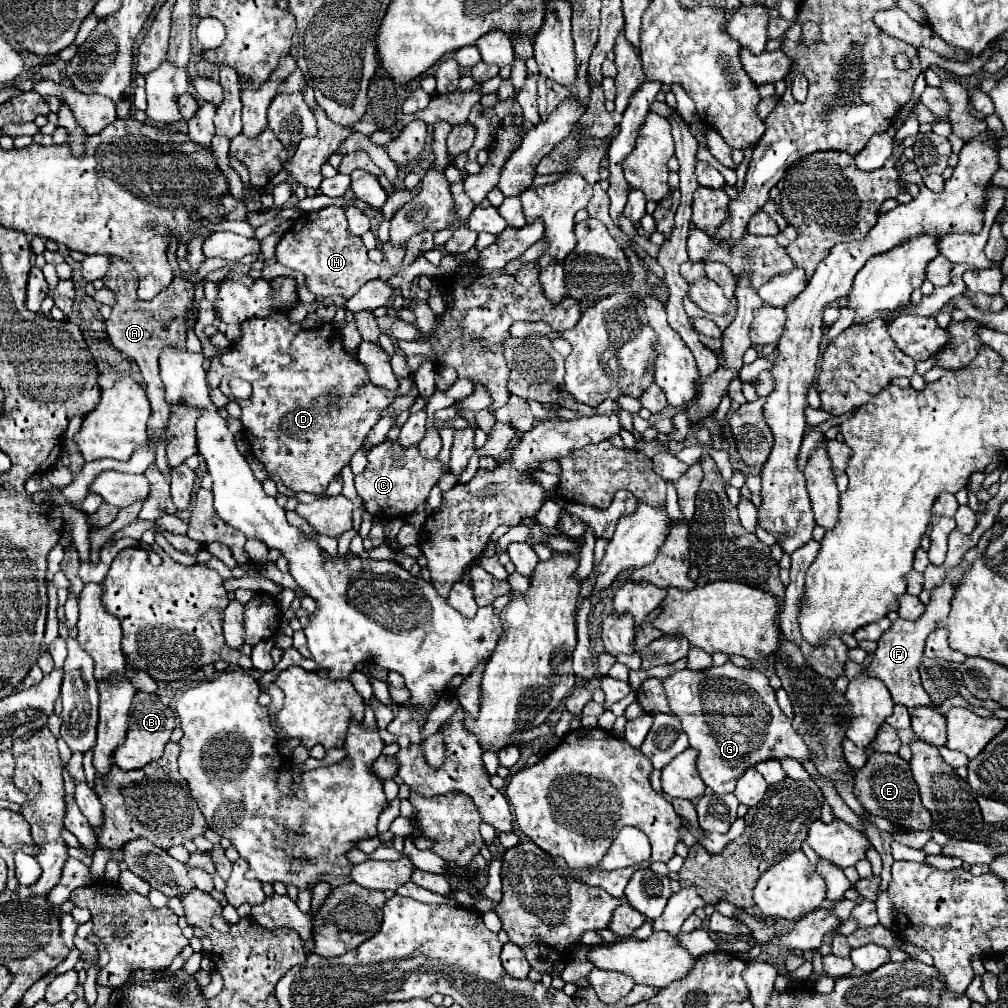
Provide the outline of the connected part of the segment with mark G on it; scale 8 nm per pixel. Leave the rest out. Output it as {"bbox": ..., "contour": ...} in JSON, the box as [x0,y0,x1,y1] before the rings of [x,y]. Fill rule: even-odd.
{"bbox":[662,662,810,792],"contour":[[[732,662],[694,672],[684,668],[664,678],[662,684],[670,710],[680,716],[690,746],[698,750],[698,774],[712,792],[732,792],[738,778],[764,760],[810,760],[802,736],[792,728],[792,718],[782,714],[768,678],[758,668],[740,668]]]}

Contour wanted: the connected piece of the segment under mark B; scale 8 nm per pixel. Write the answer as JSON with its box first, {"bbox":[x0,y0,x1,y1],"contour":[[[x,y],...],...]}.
{"bbox":[114,691,176,770],"contour":[[[137,691],[134,696],[129,716],[126,740],[124,744],[120,744],[120,748],[116,748],[114,762],[124,770],[136,770],[162,756],[162,750],[170,740],[172,730],[176,728],[176,718],[174,712],[160,700],[160,696],[141,691]]]}

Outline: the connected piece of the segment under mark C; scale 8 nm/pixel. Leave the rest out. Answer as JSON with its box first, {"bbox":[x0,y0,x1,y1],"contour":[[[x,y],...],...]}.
{"bbox":[354,442,442,516],"contour":[[[382,442],[370,450],[368,466],[362,474],[354,478],[354,482],[356,482],[358,496],[364,500],[366,512],[370,512],[372,516],[404,516],[404,514],[414,512],[420,504],[426,502],[430,488],[440,480],[440,476],[442,476],[442,464],[438,462],[438,458],[424,460],[418,454],[418,448],[402,448],[398,442]]]}

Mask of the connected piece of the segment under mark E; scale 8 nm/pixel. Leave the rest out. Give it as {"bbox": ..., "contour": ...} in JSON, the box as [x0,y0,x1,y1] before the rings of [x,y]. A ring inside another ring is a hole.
{"bbox":[854,752,932,830],"contour":[[[874,752],[864,764],[864,768],[854,770],[854,794],[868,812],[888,818],[896,826],[912,830],[930,830],[932,818],[920,800],[918,786],[910,772],[910,764],[898,754]]]}

